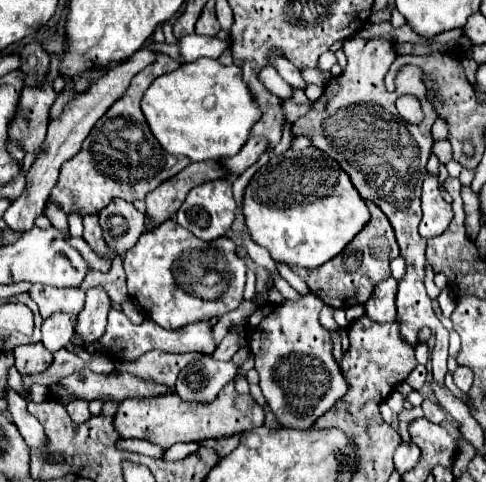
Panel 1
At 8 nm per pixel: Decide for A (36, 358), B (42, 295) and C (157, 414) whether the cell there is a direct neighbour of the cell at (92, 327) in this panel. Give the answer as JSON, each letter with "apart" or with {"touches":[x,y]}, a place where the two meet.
{"A":"apart","B":{"touches":[83,304]},"C":"apart"}

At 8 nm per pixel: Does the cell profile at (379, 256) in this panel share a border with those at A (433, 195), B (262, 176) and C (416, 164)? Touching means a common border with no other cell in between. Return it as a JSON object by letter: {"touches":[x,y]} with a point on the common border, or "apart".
{"A":"apart","B":{"touches":[342,249]},"C":{"touches":[389,223]}}

